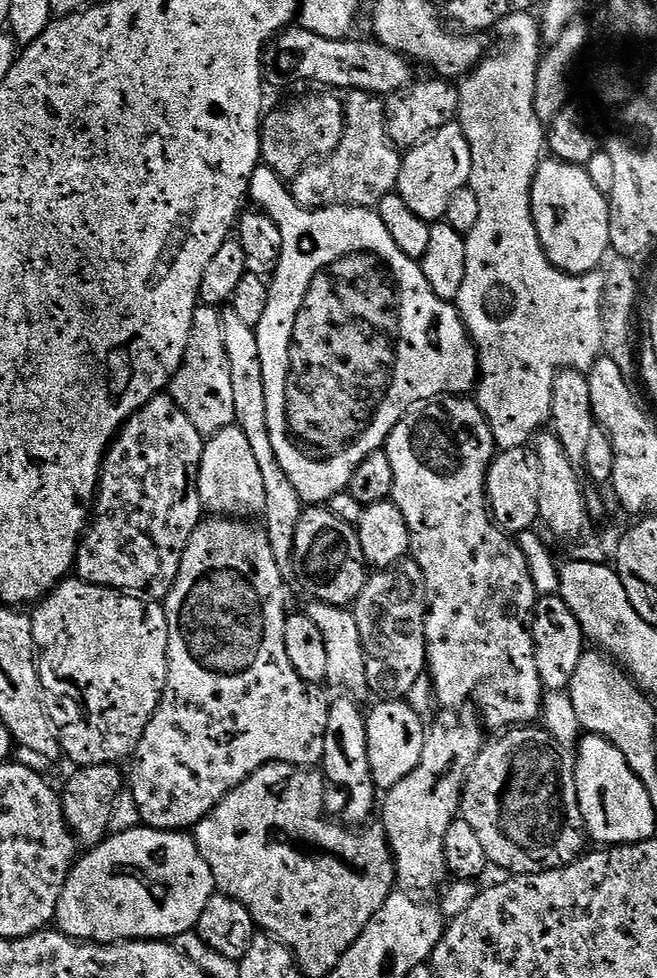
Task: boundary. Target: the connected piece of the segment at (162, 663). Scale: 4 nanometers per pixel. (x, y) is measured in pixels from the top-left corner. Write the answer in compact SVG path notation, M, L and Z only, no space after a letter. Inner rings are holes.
M65 578L52 589L50 595L39 601L38 607L31 613L32 642L35 655L38 657L38 675L40 687L45 693L57 696L64 704L80 711L80 725L77 728L68 728L60 736L60 744L64 752L73 760L76 766L94 764L113 764L120 759L131 757L135 746L142 738L146 726L151 722L160 704L160 695L164 692L164 684L168 681L168 627L166 614L159 603L140 600L137 596L125 596L123 592L116 592L113 588L103 588L88 584L79 578Z

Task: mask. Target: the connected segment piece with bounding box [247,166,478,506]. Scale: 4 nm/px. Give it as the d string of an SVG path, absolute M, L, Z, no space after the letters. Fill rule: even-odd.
M257 166L254 174L249 178L247 195L250 200L252 196L253 202L256 203L253 205L268 216L282 234L280 261L274 273L275 279L280 279L280 285L269 291L266 314L262 314L262 322L254 330L258 350L262 354L268 352L268 336L292 336L292 345L288 348L288 385L284 388L284 408L288 411L288 432L292 435L292 448L300 452L304 460L284 458L281 459L280 465L300 500L308 506L320 506L337 492L347 489L350 478L362 462L362 458L366 458L371 452L379 452L385 447L394 426L413 404L418 404L422 400L434 400L447 392L471 393L478 380L478 357L459 312L451 303L442 301L433 294L424 278L421 265L417 261L406 258L398 250L382 222L379 211L370 208L321 208L319 210L300 208L294 202L285 181L263 166Z

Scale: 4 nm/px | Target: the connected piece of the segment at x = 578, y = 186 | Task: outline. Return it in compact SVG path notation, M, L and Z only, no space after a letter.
M555 158L541 159L536 167L536 177L532 180L532 221L538 230L540 247L543 248L548 261L555 268L567 274L583 274L595 272L601 266L604 255L608 256L608 215L609 197L596 189L596 184L588 180L587 171L579 164L564 164Z

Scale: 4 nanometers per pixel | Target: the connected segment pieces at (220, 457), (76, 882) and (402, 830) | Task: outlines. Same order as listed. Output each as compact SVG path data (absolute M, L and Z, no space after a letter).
M239 426L223 428L205 444L208 445L202 448L198 465L201 505L220 518L252 518L248 516L254 515L256 508L265 507L266 497L262 474L258 462L254 462L254 450L246 442L246 434Z
M147 826L116 833L117 836L109 835L75 861L72 871L68 873L68 881L60 889L55 927L69 941L87 942L93 946L173 938L183 932L193 931L214 896L212 871L201 858L193 837L183 831L160 832L157 828Z
M448 714L444 724L429 731L424 738L422 756L415 770L402 782L398 782L393 788L387 789L384 800L384 834L387 848L391 852L392 863L395 865L395 883L405 893L417 894L416 892L428 892L440 884L440 875L446 872L444 863L443 842L447 830L457 819L460 811L460 794L467 769L474 761L476 754L486 743L480 728L479 719L472 716L460 716L464 714Z

